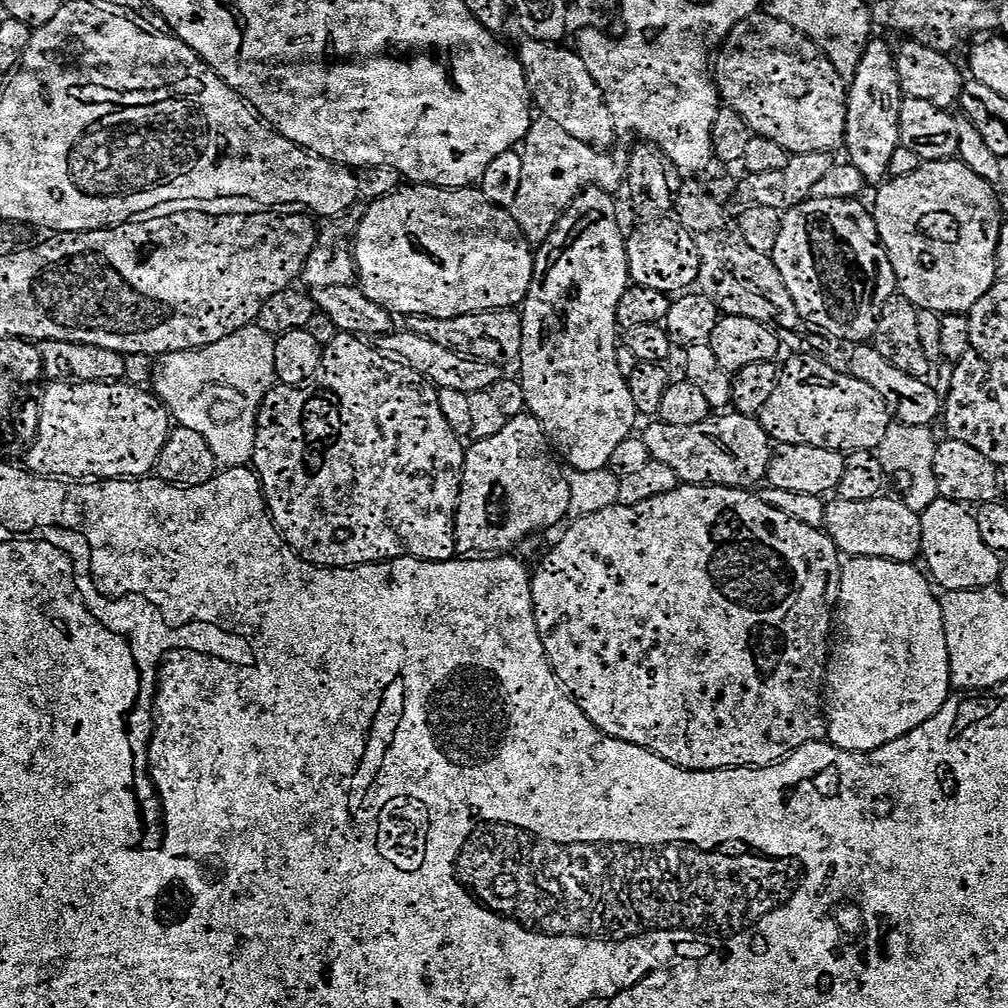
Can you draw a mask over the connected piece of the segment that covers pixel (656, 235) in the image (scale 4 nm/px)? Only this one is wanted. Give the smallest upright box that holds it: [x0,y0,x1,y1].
[626,218,700,294]

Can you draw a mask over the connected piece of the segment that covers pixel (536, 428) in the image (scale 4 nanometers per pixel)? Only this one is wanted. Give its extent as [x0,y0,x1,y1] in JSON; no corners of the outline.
[456,416,570,554]

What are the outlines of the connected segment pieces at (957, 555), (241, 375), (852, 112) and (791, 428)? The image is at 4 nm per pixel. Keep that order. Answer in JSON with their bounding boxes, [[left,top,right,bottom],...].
[[921,496,1004,592],[151,326,277,468],[843,38,902,186],[758,355,894,454]]

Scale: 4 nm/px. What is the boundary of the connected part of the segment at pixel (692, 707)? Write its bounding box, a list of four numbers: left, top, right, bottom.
[531,484,842,772]

